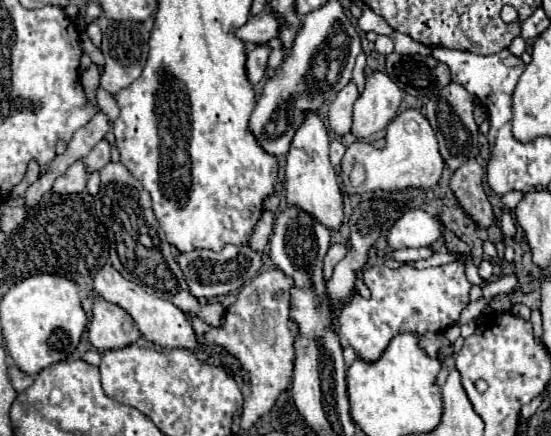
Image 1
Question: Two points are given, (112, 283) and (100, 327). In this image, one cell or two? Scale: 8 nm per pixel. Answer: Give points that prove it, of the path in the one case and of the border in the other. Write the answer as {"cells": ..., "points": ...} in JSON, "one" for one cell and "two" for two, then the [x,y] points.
{"cells":"two","points":[[91,291],[97,292],[107,303],[114,303],[127,311],[137,324],[142,336]]}

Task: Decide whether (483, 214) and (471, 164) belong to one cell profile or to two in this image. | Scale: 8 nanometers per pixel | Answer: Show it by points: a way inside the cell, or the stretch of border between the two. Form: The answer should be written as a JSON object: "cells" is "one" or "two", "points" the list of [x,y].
{"cells":"one","points":[[480,215],[476,176]]}

